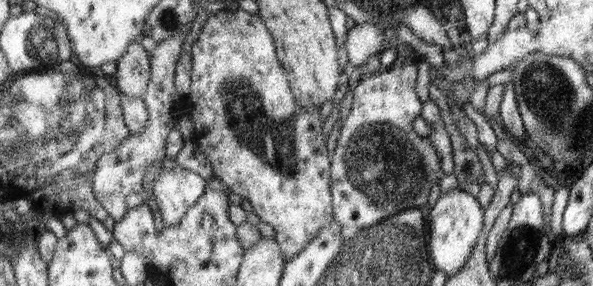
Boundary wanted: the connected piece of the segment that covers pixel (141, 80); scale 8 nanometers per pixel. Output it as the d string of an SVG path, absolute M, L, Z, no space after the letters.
M134 41L130 43L126 54L114 62L112 71L116 77L116 84L120 94L124 93L126 97L140 97L146 92L150 78L151 60L150 52L146 51L145 47L147 47L147 43Z

